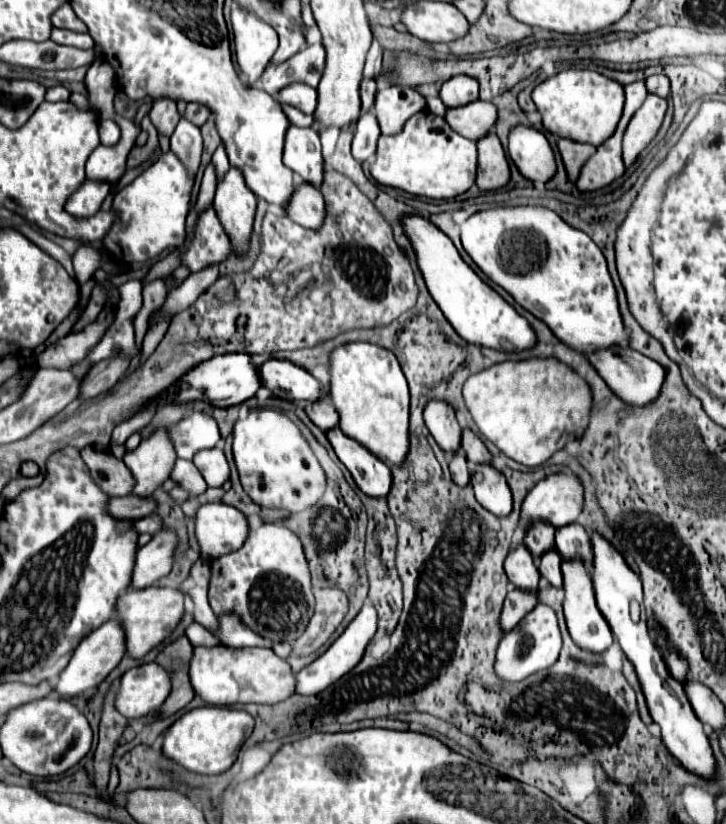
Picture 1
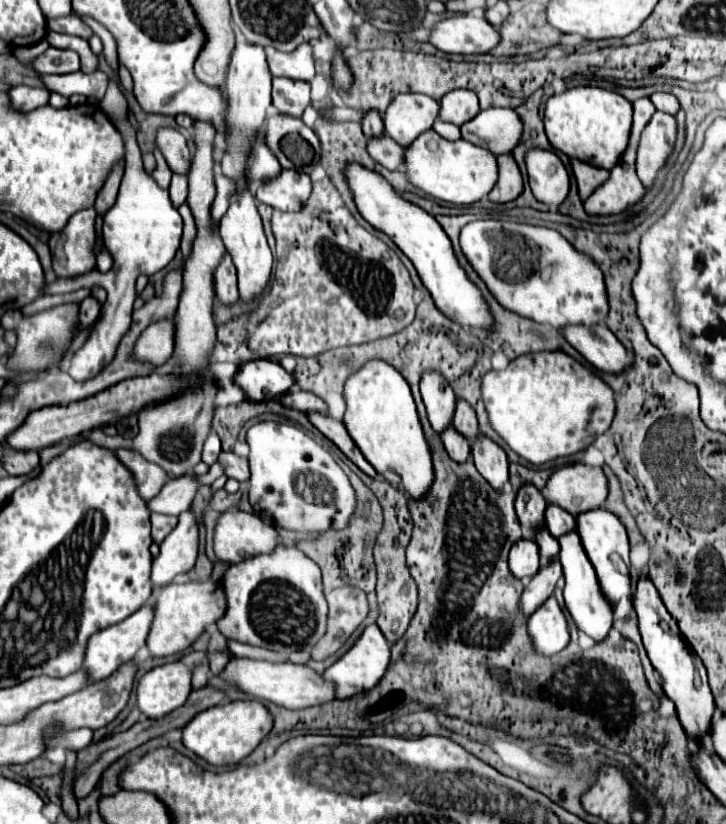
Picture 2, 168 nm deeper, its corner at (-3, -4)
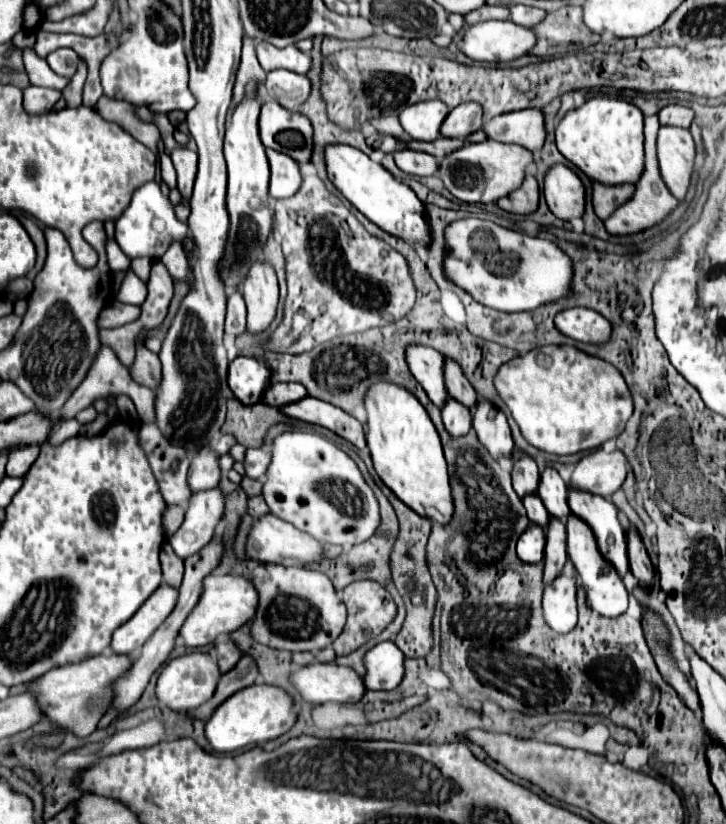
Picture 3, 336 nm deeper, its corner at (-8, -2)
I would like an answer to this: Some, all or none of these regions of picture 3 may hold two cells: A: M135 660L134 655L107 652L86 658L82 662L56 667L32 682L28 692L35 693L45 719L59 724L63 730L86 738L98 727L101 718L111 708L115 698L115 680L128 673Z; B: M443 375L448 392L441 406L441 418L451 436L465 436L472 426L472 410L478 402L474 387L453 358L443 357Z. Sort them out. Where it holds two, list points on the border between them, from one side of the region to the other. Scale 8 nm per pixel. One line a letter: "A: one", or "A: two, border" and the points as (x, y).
A: one
B: two, border (448, 395), (457, 399), (471, 410)

